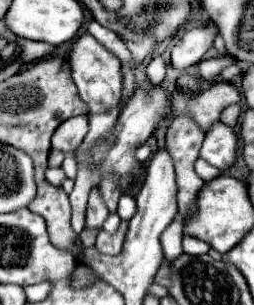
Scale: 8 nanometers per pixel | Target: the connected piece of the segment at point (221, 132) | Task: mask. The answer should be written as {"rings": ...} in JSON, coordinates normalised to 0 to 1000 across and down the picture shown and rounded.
{"rings":[[[858,397],[827,416],[827,430],[811,430],[787,515],[811,521],[827,541],[858,548],[866,561],[882,561],[921,541],[929,489],[937,489],[937,456],[921,423]]]}

